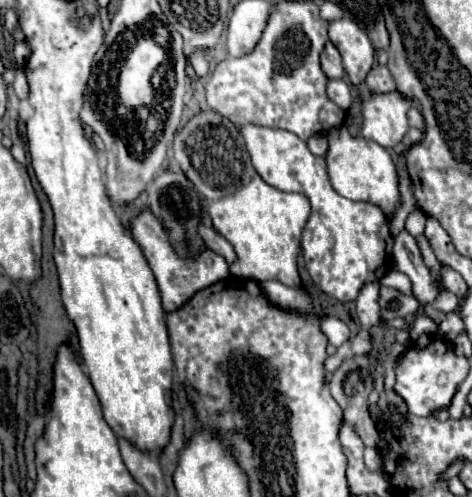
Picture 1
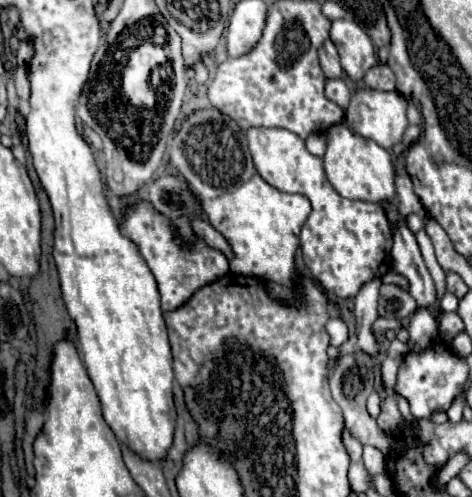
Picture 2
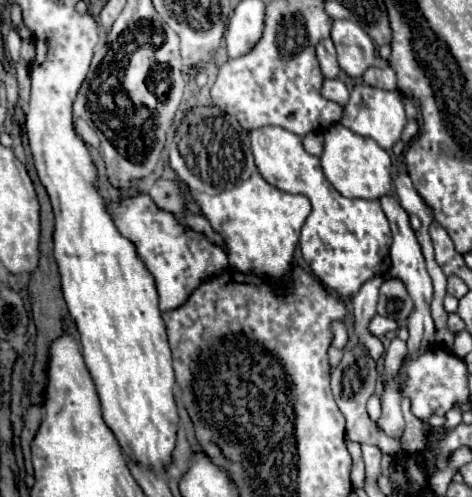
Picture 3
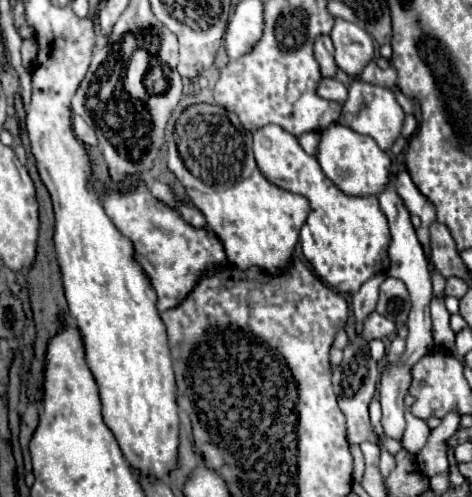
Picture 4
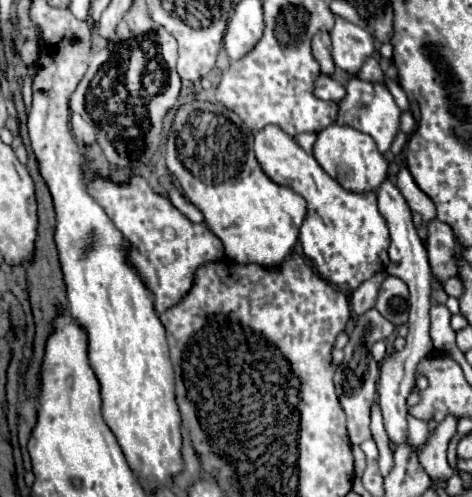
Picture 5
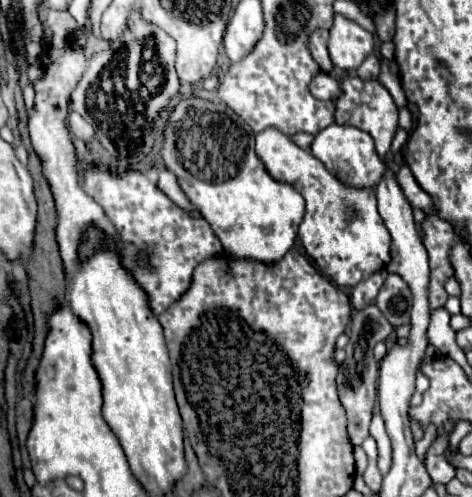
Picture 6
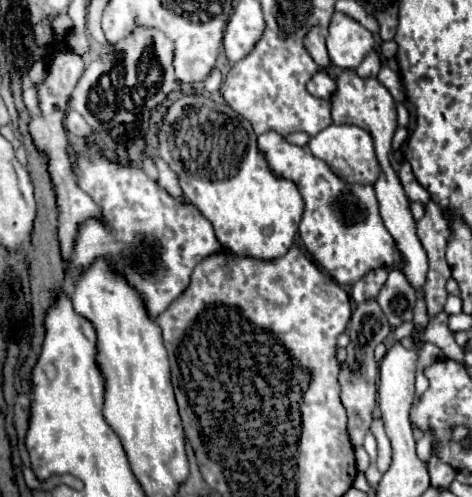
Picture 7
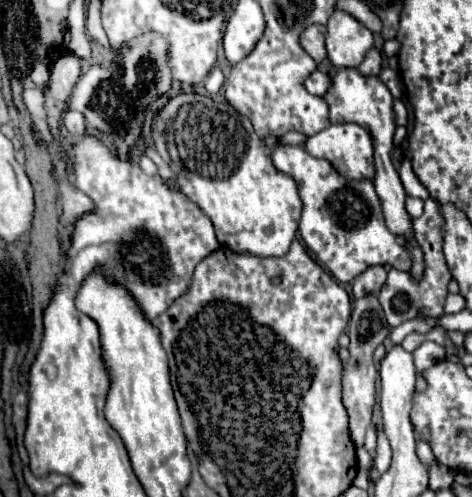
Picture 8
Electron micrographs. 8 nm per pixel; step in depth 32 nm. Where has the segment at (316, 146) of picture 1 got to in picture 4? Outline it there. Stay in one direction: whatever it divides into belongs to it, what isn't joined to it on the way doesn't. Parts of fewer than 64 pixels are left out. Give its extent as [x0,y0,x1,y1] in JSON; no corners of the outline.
[299,132,320,154]

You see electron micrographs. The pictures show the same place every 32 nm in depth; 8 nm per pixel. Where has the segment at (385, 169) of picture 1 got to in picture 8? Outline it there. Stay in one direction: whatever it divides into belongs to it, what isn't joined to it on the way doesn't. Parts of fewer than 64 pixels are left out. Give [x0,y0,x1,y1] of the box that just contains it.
[304,124,374,180]

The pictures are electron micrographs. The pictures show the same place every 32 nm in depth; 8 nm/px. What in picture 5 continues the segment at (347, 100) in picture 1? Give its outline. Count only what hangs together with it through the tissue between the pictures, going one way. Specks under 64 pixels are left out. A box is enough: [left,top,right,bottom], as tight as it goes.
[314,74,344,102]

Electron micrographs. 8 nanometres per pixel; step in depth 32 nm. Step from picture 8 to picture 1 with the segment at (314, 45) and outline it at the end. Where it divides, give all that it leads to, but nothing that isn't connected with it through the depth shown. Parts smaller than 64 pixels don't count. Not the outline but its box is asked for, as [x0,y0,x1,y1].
[320,41,344,78]

